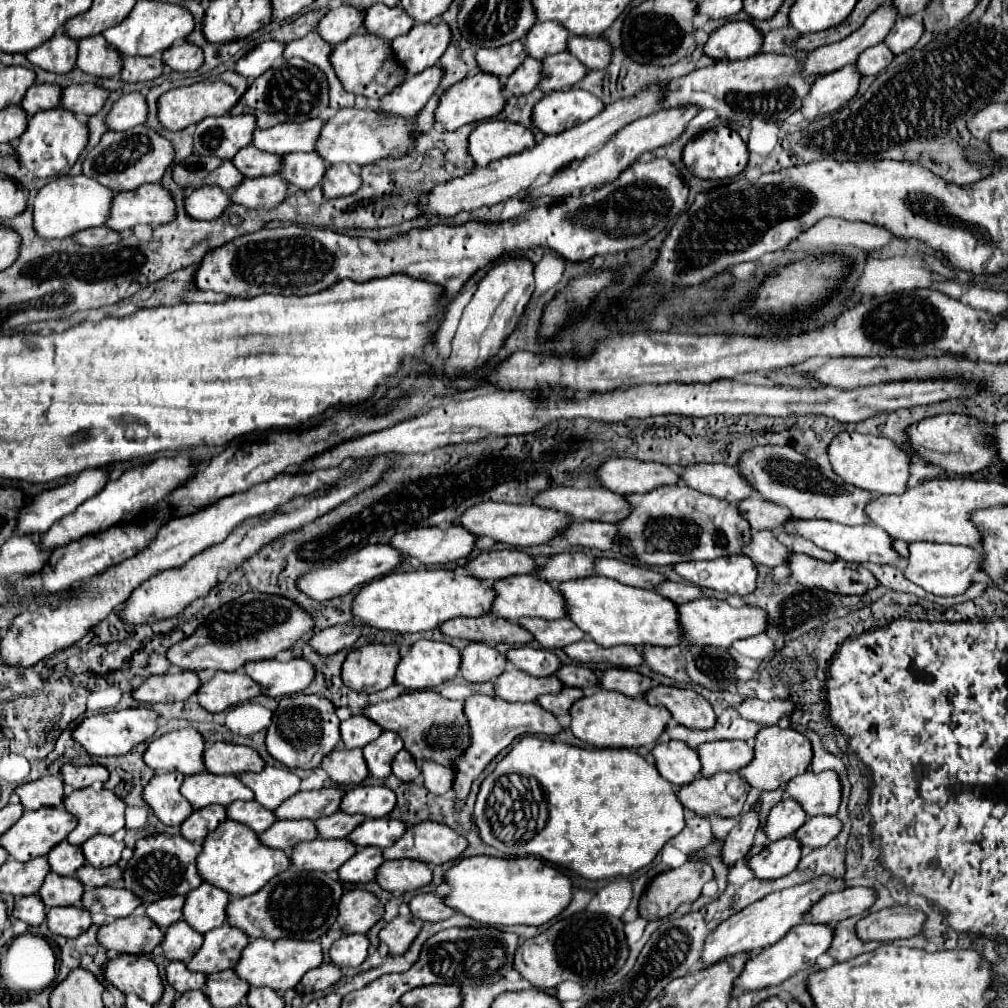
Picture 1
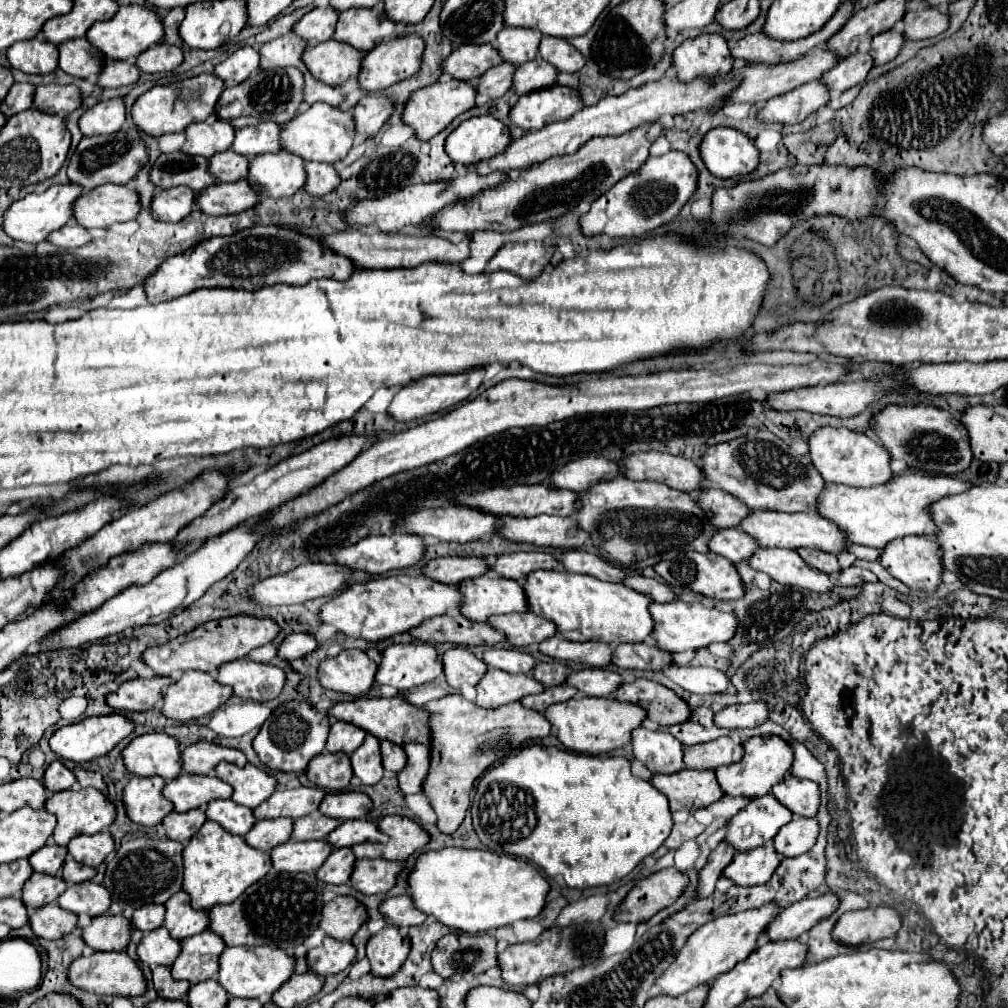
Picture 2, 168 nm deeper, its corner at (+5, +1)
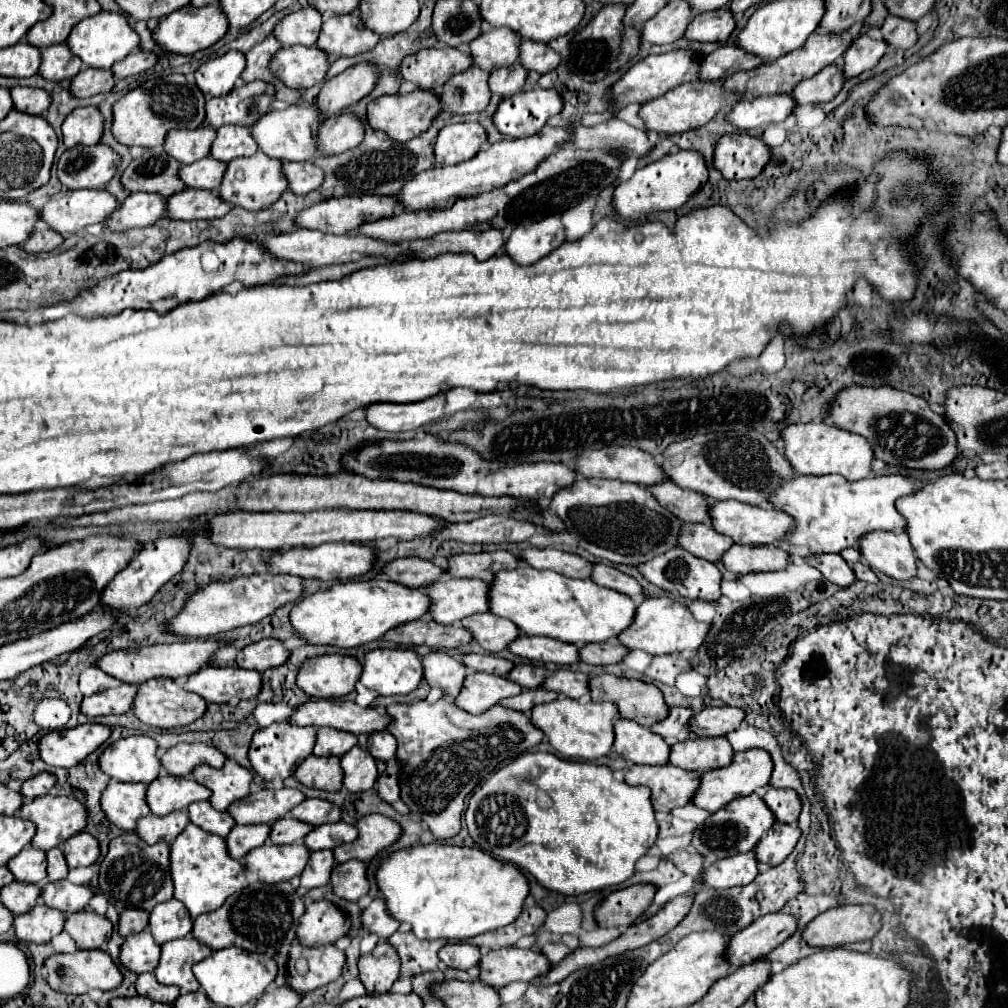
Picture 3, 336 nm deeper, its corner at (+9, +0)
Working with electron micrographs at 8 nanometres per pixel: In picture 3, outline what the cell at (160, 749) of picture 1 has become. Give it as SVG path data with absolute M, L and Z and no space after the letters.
M132 735L114 741L100 755L98 765L110 779L148 785L162 769L156 749L158 745L152 737Z

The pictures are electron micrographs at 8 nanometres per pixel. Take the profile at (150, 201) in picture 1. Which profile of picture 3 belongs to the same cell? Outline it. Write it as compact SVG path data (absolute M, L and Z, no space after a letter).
M76 189L76 191L66 191L66 193L56 193L48 199L48 203L40 209L40 219L48 223L50 229L58 231L64 238L63 244L45 255L50 253L60 253L72 249L84 235L100 235L108 231L104 227L104 219L118 207L118 201L114 195L110 195L104 189Z

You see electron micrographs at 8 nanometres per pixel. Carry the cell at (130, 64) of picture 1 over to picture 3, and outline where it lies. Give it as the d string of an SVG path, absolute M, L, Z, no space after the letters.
M84 69L70 81L70 93L74 97L92 97L98 93L108 93L114 87L114 77L110 71L102 69Z

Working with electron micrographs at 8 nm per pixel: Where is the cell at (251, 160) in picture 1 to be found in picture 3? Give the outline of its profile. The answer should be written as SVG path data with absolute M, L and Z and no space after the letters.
M204 157L204 159L194 161L190 165L182 165L180 167L180 179L188 187L216 191L220 187L224 171L226 171L226 163L220 163L212 157Z

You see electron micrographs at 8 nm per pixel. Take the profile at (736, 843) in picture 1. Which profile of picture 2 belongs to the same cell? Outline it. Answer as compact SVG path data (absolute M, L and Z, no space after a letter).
M722 840L712 854L708 856L706 866L700 870L700 886L698 886L698 898L706 898L714 892L714 884L720 878L722 870L732 862L732 856L736 854L736 848L730 848L726 840Z

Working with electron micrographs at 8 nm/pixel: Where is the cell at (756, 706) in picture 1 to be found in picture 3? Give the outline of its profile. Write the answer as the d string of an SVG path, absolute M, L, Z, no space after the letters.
M706 707L692 715L688 727L696 737L718 737L728 735L738 729L746 713L736 707Z

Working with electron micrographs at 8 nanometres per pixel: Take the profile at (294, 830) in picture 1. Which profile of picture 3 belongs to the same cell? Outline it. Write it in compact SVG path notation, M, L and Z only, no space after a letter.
M236 825L236 829L232 829L232 833L228 833L226 837L226 847L228 853L234 859L242 859L244 853L264 845L268 841L270 835L270 825Z

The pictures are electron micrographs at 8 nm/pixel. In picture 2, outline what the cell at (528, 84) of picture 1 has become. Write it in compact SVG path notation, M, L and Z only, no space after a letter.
M500 64L490 68L478 84L478 94L486 94L490 98L502 98L512 88L512 72L516 72L514 64Z

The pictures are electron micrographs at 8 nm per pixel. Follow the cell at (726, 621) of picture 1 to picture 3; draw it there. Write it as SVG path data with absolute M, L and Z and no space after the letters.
M646 597L636 607L632 625L628 629L624 629L624 633L618 635L618 641L626 649L642 649L650 655L660 655L660 653L668 655L668 653L680 653L686 649L696 651L702 645L702 641L708 633L708 627L710 627L710 623L696 621L692 617L692 613L680 601L674 601L670 597Z

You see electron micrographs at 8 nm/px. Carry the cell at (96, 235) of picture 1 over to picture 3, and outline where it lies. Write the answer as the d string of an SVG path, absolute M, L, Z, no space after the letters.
M38 221L36 229L32 229L30 239L22 245L22 249L26 253L44 253L44 251L52 251L52 249L60 247L62 241L64 239L58 233L54 233L52 229L48 229L48 225Z

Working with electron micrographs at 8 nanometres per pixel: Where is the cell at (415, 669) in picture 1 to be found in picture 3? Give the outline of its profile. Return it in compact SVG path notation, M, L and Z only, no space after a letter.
M374 649L366 653L360 683L382 697L408 695L422 681L422 663L410 649Z

